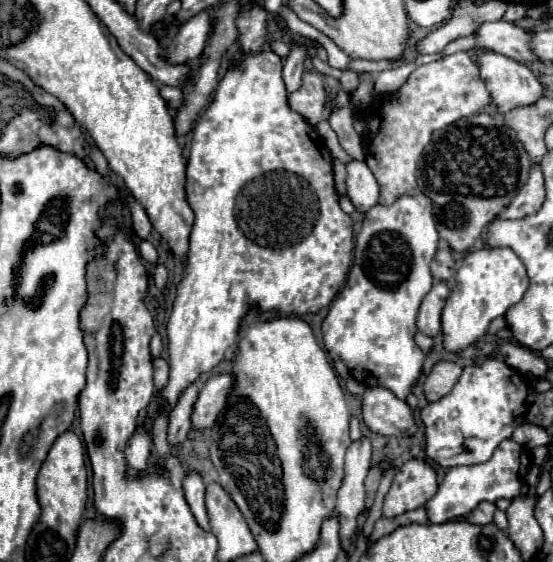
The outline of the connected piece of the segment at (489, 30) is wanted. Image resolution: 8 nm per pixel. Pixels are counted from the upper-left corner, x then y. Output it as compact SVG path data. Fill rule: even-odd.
M484 22L476 32L470 36L462 36L452 40L444 54L456 54L456 52L470 52L476 48L492 50L498 54L504 54L518 62L530 62L536 60L536 56L530 50L530 32L524 32L512 22Z

